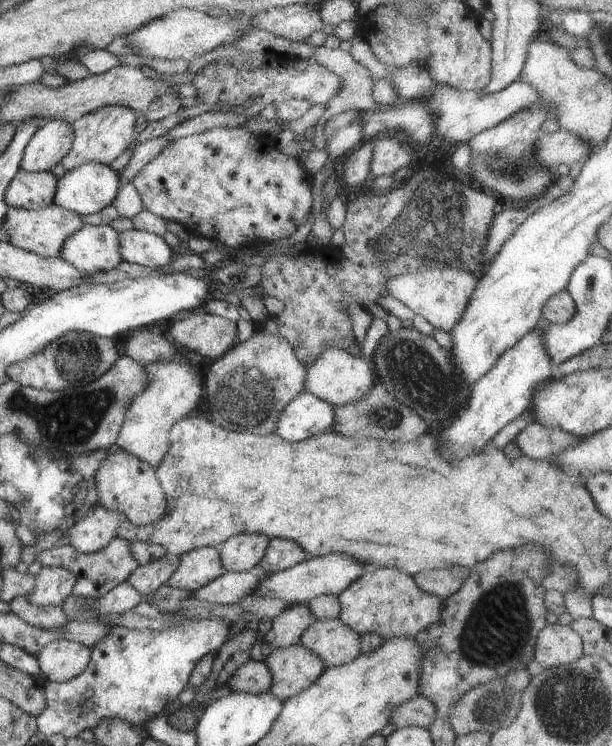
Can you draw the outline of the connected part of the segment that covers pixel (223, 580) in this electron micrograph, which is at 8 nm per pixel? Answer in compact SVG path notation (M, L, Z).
M259 564L245 571L226 571L206 586L199 588L194 597L199 601L221 605L238 603L246 596L251 596L267 576L270 574L267 574Z

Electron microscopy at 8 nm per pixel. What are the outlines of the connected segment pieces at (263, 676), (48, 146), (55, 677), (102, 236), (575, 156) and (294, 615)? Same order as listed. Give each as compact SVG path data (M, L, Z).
M250 658L232 673L226 683L234 692L248 694L268 692L273 683L272 671L265 660L258 661Z
M46 120L25 146L21 169L33 173L50 171L68 154L74 137L68 121Z
M60 638L47 644L36 658L49 681L61 683L83 672L90 662L91 648Z
M84 225L63 242L58 257L90 275L120 264L120 250L120 234L110 225Z
M559 129L545 133L536 143L535 156L543 167L555 170L560 164L569 166L584 161L590 154L591 147L578 135Z
M292 603L274 617L272 628L263 634L265 641L274 647L274 650L298 644L303 632L314 622L307 603Z

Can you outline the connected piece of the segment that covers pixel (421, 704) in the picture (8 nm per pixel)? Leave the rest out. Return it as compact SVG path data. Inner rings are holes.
M416 695L409 701L398 704L392 713L391 722L397 728L402 727L424 727L428 729L437 717L437 706L424 695Z

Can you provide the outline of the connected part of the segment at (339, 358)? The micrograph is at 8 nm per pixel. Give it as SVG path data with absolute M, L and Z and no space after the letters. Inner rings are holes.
M341 348L324 349L317 359L306 367L304 388L306 392L329 402L331 405L342 406L361 399L378 380L374 365L370 364L360 355L352 355Z

